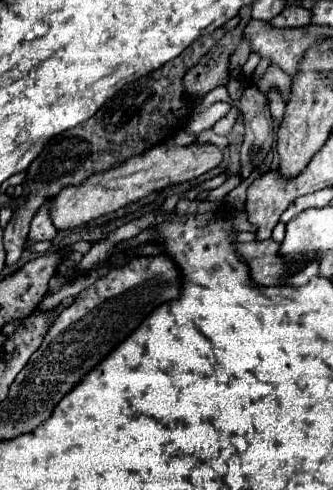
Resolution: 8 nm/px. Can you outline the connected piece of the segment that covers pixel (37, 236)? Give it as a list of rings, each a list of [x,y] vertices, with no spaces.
[[[49,199],[47,205],[43,205],[43,207],[35,213],[35,217],[33,217],[33,221],[31,221],[29,237],[31,237],[33,241],[47,241],[47,239],[53,239],[55,233],[57,233],[57,229],[55,229],[53,223],[51,223],[51,215],[49,215],[51,203],[53,203],[53,199]]]

